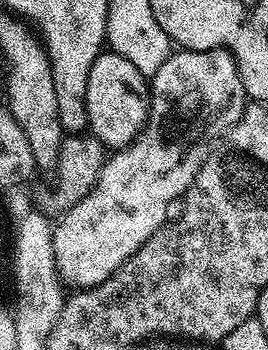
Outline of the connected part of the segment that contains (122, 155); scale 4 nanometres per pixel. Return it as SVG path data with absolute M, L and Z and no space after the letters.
M211 48L201 52L176 50L162 63L162 68L150 78L150 99L148 102L148 122L138 139L131 146L113 151L107 157L96 179L96 185L73 208L67 209L55 225L52 245L56 255L56 270L61 281L69 289L93 288L124 261L130 259L146 241L164 227L166 205L172 199L183 196L204 161L204 143L212 136L212 123L216 120L217 133L223 134L240 121L246 107L246 97L242 78L236 69L232 55L225 48Z

